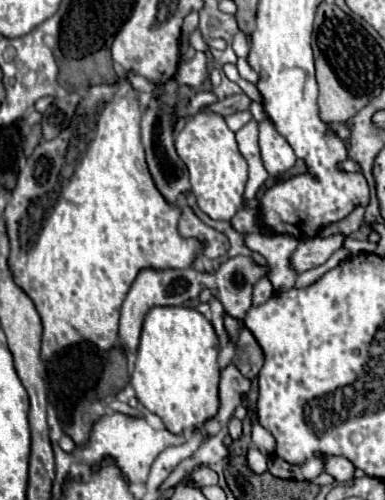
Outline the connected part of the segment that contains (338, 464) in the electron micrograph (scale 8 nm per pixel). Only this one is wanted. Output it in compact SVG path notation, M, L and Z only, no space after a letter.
M323 457L325 459L325 471L341 483L349 483L353 479L355 467L345 457Z

